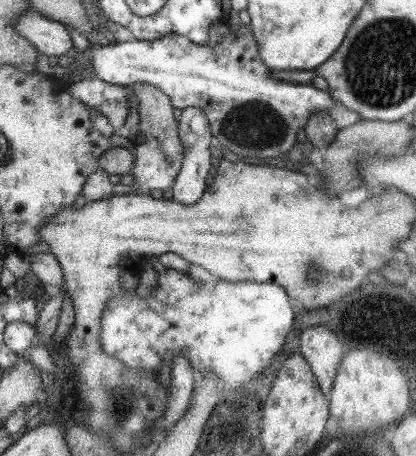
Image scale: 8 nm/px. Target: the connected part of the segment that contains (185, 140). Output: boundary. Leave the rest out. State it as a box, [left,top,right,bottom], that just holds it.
[171,108,211,206]

